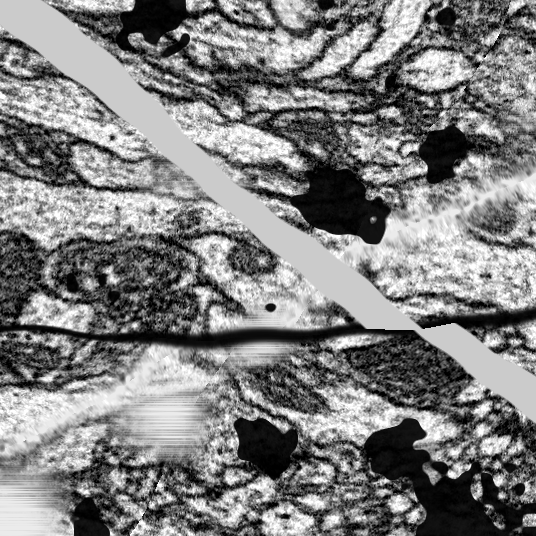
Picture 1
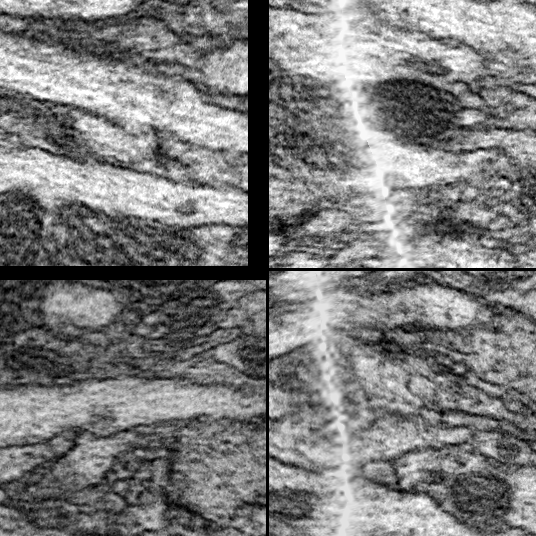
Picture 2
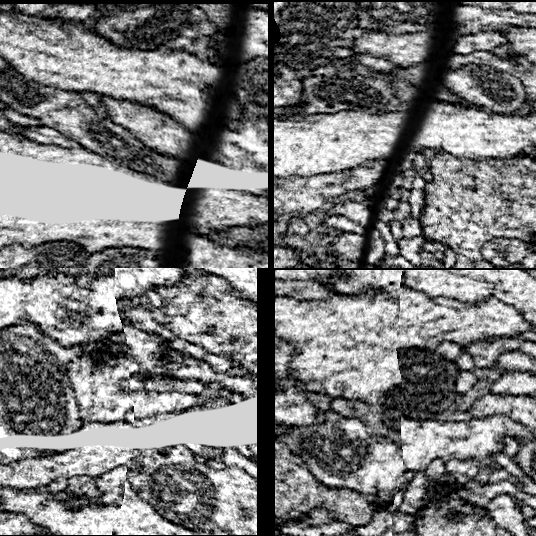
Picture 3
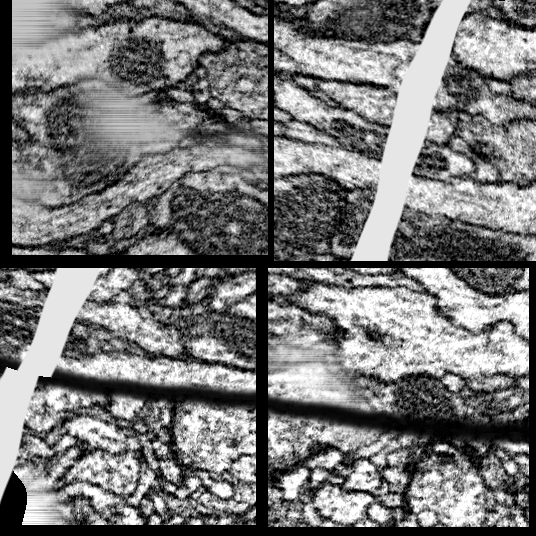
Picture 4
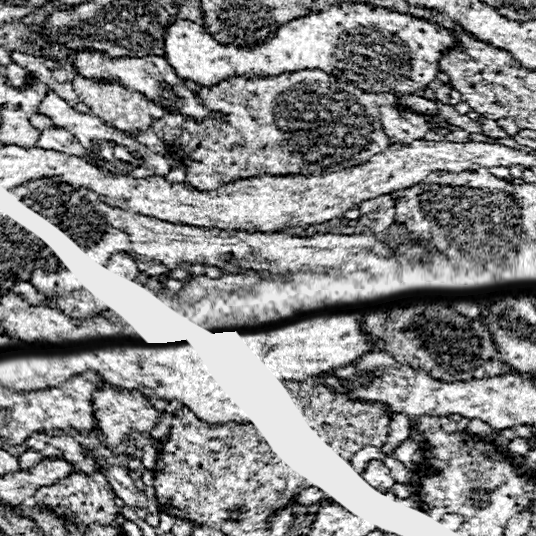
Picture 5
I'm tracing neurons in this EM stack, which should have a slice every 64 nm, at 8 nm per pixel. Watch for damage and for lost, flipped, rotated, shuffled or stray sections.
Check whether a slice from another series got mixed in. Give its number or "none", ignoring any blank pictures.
none

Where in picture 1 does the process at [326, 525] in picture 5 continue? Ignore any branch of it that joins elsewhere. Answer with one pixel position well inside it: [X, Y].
[285, 522]

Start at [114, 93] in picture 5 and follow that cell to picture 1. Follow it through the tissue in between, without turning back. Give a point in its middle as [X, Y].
[100, 168]

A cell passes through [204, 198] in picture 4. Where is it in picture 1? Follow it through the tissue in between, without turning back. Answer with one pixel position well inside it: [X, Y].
[527, 212]

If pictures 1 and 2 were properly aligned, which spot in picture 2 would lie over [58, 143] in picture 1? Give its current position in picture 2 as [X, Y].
[66, 116]

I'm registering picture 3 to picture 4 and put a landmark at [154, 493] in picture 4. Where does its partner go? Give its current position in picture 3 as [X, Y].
[400, 263]

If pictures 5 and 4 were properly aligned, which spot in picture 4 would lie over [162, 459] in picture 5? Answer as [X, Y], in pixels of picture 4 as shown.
[177, 416]

